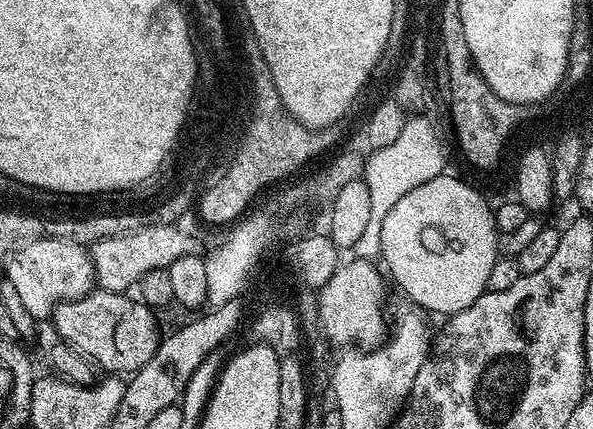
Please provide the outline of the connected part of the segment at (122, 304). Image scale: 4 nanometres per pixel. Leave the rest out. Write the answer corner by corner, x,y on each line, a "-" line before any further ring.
92,290
88,296
67,300
58,304
53,313
57,334
67,344
72,344
88,360
94,362
107,374
133,374
159,348
161,331
154,311
142,300
122,292

